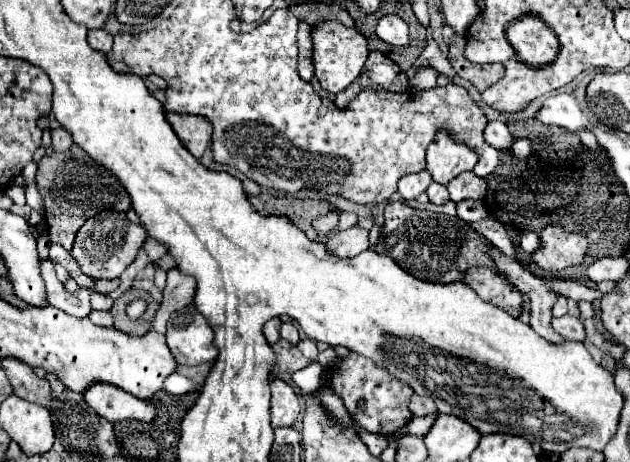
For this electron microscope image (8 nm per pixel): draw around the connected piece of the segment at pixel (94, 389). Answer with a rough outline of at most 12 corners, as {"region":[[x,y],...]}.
{"region":[[95,383],[83,395],[111,423],[153,423],[153,403],[115,385]]}

